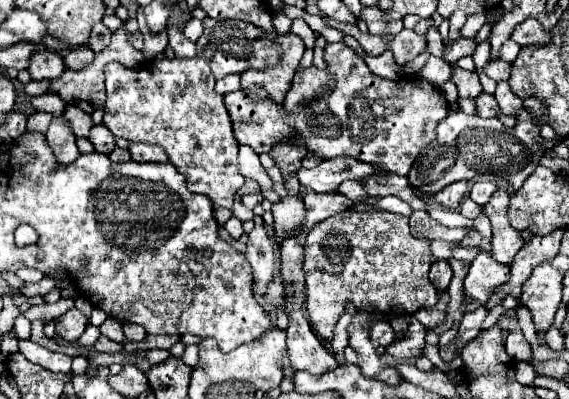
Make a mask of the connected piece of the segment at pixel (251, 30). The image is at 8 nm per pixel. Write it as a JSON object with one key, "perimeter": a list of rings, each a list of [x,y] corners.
{"perimeter":[[[204,18],[204,34],[198,38],[196,48],[198,56],[206,58],[210,64],[212,74],[220,80],[226,74],[240,74],[248,68],[262,70],[268,64],[278,64],[278,46],[268,40],[268,36],[254,24],[242,22],[242,20],[214,20],[214,18]]]}

